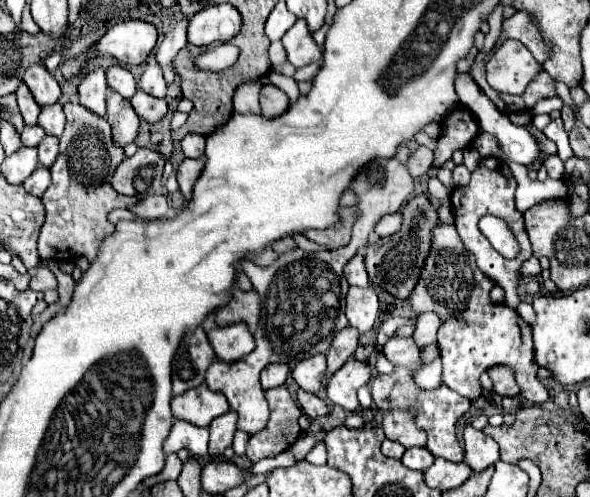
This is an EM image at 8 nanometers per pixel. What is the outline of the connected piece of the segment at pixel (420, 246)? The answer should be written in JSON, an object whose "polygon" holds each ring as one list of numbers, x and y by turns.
{"polygon":[[426,193,412,197,402,207,402,229,386,239,378,239,376,243,366,247,365,265,370,275,370,281,380,285,384,291,392,293,398,299,408,299,408,295,414,291,422,267,426,263,426,257,432,247,432,231,436,225,440,225,440,217,436,207,432,205,430,197]]}

